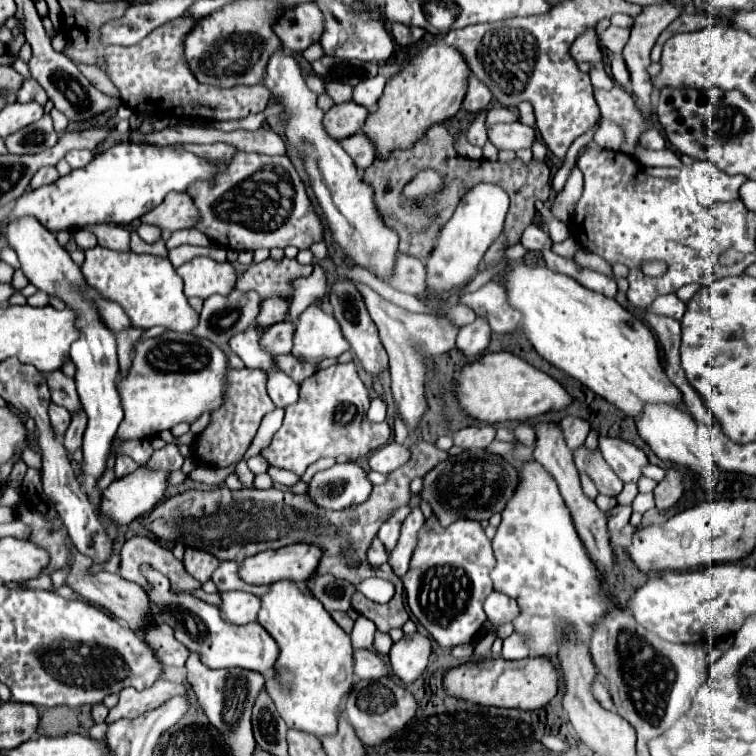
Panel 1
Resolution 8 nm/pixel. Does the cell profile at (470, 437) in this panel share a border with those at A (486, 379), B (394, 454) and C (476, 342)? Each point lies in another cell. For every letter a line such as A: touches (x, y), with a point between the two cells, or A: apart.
A: touches (488, 423)
B: apart
C: apart

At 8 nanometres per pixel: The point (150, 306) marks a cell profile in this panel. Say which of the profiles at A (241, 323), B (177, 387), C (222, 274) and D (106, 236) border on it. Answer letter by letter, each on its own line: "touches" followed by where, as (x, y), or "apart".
A: touches (198, 322)
B: touches (177, 331)
C: touches (183, 282)
D: touches (112, 248)

